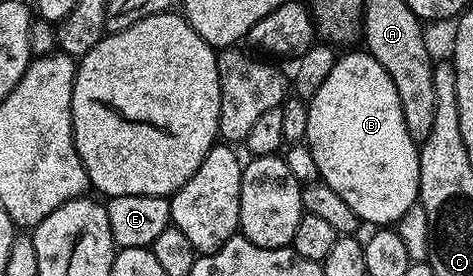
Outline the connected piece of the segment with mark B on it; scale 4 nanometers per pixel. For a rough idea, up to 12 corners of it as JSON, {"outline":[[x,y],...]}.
{"outline":[[358,49],[308,100],[304,146],[358,220],[418,202],[419,147]]}

